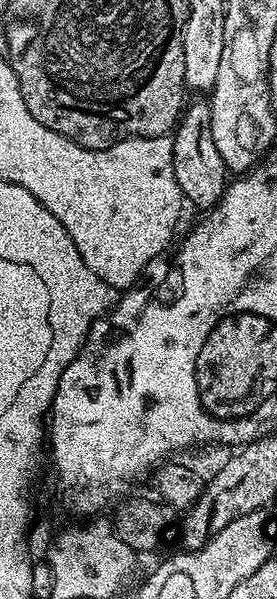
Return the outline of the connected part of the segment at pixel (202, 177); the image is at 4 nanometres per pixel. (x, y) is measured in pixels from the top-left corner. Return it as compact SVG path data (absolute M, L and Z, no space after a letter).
M204 98L185 107L172 136L174 150L174 178L178 178L180 193L189 205L207 210L222 198L224 189L230 183L228 167L222 162L222 154L218 154L218 146L214 146L214 133L210 131L211 103Z

